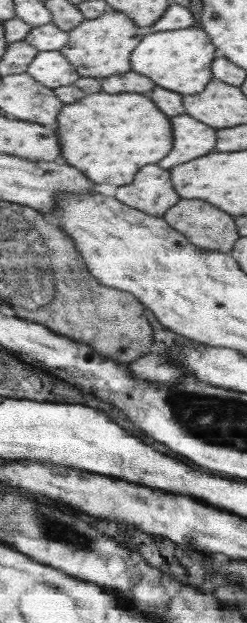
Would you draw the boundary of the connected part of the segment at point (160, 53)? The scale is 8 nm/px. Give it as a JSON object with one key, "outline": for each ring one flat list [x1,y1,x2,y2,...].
{"outline":[[195,25,187,29,156,31,143,39,134,51,133,68,147,74,157,85,186,96,203,93,214,80,213,65,218,58,218,46,205,28]]}

